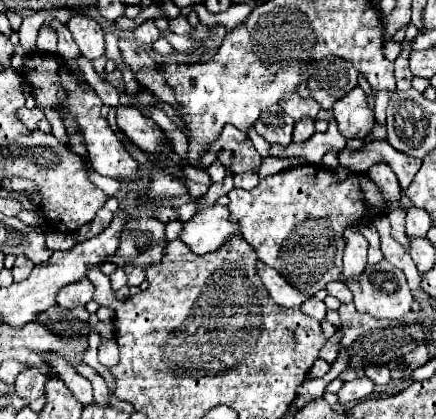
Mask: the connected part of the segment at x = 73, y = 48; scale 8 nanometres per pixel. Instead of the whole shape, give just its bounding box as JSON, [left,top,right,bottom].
[52,20,80,60]

